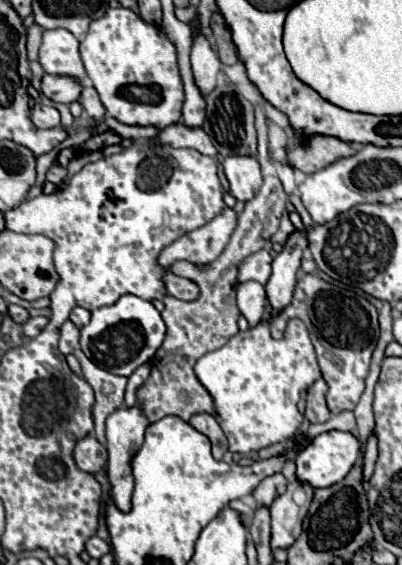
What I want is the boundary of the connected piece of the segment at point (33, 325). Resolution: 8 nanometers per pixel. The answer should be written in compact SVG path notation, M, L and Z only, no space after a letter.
M42 316L30 318L26 324L22 324L22 334L24 334L24 338L34 338L34 336L38 336L38 332L40 332L46 324L48 324L48 318L42 318Z

